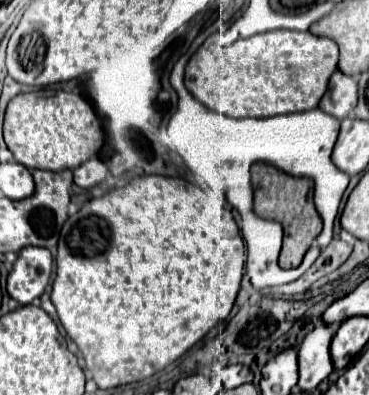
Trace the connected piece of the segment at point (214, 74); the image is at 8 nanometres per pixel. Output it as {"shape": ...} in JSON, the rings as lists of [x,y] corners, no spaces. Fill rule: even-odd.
{"shape":[[[267,31],[249,39],[235,41],[233,45],[219,47],[215,43],[203,43],[189,59],[185,69],[187,89],[209,109],[227,117],[273,117],[285,113],[299,113],[315,109],[327,91],[329,77],[337,71],[339,47],[333,39],[317,37],[307,31]]]}

